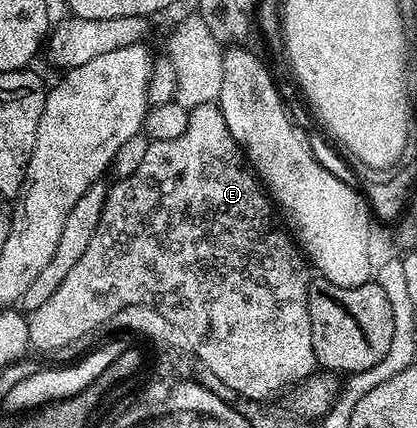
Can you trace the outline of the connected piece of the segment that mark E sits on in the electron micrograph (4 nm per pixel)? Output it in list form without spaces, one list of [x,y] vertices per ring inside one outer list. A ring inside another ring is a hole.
[[[218,104],[199,105],[190,110],[189,123],[184,134],[168,141],[151,141],[148,146],[139,161],[139,166],[128,177],[121,178],[116,185],[112,184],[108,188],[105,207],[97,223],[97,231],[93,231],[93,239],[88,249],[81,255],[80,261],[70,269],[69,276],[62,281],[61,287],[57,287],[57,291],[53,291],[47,302],[41,303],[41,307],[30,310],[27,317],[30,348],[44,349],[47,355],[54,354],[55,349],[67,343],[90,338],[89,335],[94,329],[99,329],[106,321],[113,320],[119,312],[122,314],[130,309],[131,301],[155,301],[155,305],[159,305],[159,309],[163,309],[163,313],[167,313],[171,321],[179,321],[179,325],[187,329],[187,341],[191,341],[191,345],[199,349],[198,358],[207,361],[213,375],[217,375],[217,379],[221,379],[221,383],[225,383],[225,387],[229,387],[238,396],[247,397],[250,401],[267,403],[277,398],[275,396],[278,393],[285,392],[290,385],[293,385],[292,387],[303,385],[317,369],[307,310],[307,287],[313,280],[313,273],[298,244],[286,232],[283,234],[275,226],[275,221],[271,218],[272,202],[258,176],[249,168],[242,148],[233,139]]]

